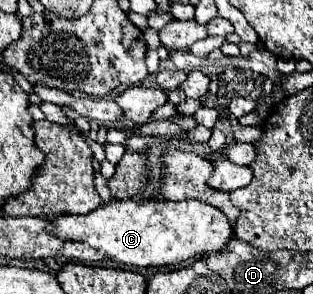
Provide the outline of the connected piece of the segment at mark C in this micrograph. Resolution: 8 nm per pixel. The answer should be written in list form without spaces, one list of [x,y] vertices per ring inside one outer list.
[[[112,199],[110,203],[102,203],[100,209],[94,209],[88,215],[68,215],[68,217],[56,217],[52,219],[52,233],[56,233],[62,239],[70,241],[82,241],[96,249],[102,249],[108,253],[112,261],[128,263],[132,267],[162,267],[162,265],[178,265],[182,261],[188,261],[196,255],[204,257],[208,253],[224,251],[228,241],[234,237],[234,227],[228,221],[224,213],[214,209],[212,205],[200,203],[200,201],[134,201],[134,199]]]

